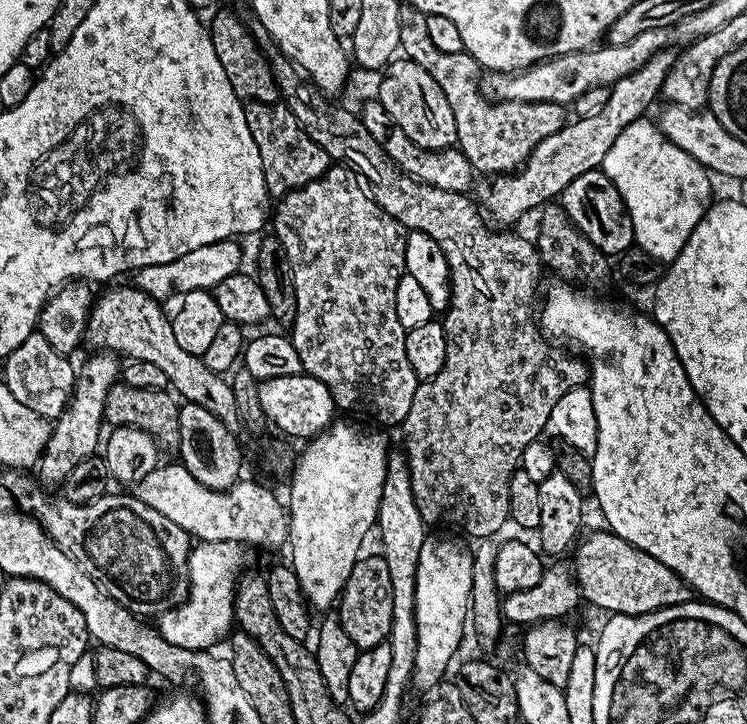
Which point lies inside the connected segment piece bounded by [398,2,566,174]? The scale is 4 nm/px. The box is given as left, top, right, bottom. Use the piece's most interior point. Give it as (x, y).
(497, 137)

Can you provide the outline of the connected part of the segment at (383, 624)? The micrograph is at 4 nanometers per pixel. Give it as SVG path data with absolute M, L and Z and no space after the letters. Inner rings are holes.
M383 555L364 556L353 563L350 578L338 597L338 615L342 630L346 630L350 642L357 650L373 648L387 641L390 622L394 620L394 598L390 586L390 566L386 566Z

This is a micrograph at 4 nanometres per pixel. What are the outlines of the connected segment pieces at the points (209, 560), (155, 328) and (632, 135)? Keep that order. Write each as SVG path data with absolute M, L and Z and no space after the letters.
M201 540L188 553L188 597L178 607L160 613L158 631L170 646L182 646L191 652L203 652L215 649L220 639L227 637L234 626L232 603L236 597L236 581L245 571L245 545L238 542L210 542Z
M135 286L112 288L109 292L102 293L101 296L99 293L92 305L92 312L88 316L88 328L84 331L84 340L92 347L92 350L103 350L105 353L115 354L120 358L128 356L129 361L152 363L166 374L171 391L181 401L202 406L202 410L210 410L210 414L214 414L214 418L218 418L227 428L235 429L238 417L231 383L221 373L211 372L201 357L186 354L186 350L182 350L182 346L178 346L178 342L174 339L169 313L167 311L164 313L160 308L163 308L161 301L150 298L141 288Z
M641 118L630 122L630 126L626 126L622 134L618 134L614 146L610 146L610 151L606 154L602 171L610 178L610 182L614 182L618 194L622 194L622 202L634 226L635 247L658 258L661 265L671 264L674 258L678 258L678 254L682 254L682 246L686 246L690 234L694 234L694 226L702 222L705 210L713 203L713 177L708 169L703 168L694 158L690 158L686 150L674 146L674 142L670 142L670 138L666 138L653 121L651 124L648 118Z

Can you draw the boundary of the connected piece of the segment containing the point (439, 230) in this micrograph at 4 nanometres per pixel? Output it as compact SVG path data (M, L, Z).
M272 50L267 53L268 65L270 66L270 70L274 74L274 78L276 79L276 85L278 86L278 90L280 91L280 100L282 101L287 108L294 114L294 118L298 118L298 122L302 126L302 130L306 130L306 134L310 134L310 138L314 142L318 142L318 146L322 146L322 150L326 150L326 154L328 155L329 161L339 162L341 165L347 166L352 169L353 172L356 173L357 177L362 181L367 193L372 197L372 200L383 210L386 214L390 214L395 218L398 223L403 226L405 229L411 230L413 232L421 232L422 234L430 234L430 238L434 238L434 242L438 242L438 246L442 246L442 254L446 254L446 262L450 266L450 282L452 283L452 293L450 294L450 302L448 303L448 308L445 312L442 313L442 323L444 329L446 330L446 362L442 362L442 370L438 370L438 374L434 374L429 378L429 380L422 380L417 383L416 389L414 390L414 398L410 402L410 414L406 414L406 418L404 419L404 423L402 425L402 431L404 431L404 445L402 445L402 451L408 461L408 469L410 470L410 486L414 490L414 498L416 499L416 505L418 506L418 510L422 514L422 518L424 519L425 525L432 526L432 524L441 524L441 529L444 530L452 530L448 528L457 528L460 532L465 532L468 536L476 536L475 538L492 538L497 534L495 532L500 532L504 528L504 523L507 525L509 523L510 517L508 511L510 510L510 478L513 474L518 471L518 465L520 459L522 458L522 454L526 450L526 446L530 446L530 442L534 442L535 440L541 439L545 434L546 429L549 427L550 421L552 419L552 411L554 410L554 406L558 402L558 398L562 398L562 394L566 394L566 390L574 390L575 388L583 388L585 385L589 383L590 380L590 368L587 363L579 355L571 356L568 352L563 352L562 349L559 348L559 343L553 342L549 337L545 336L543 332L540 330L540 326L537 320L537 317L534 315L534 308L532 312L532 303L537 303L538 300L538 292L536 296L536 287L540 284L540 272L542 273L542 261L540 258L539 252L536 251L535 243L531 239L528 240L524 236L515 236L512 233L512 230L496 230L500 232L491 232L490 229L484 225L485 217L482 215L481 209L478 207L477 201L475 199L471 200L471 195L465 194L463 192L447 192L446 190L442 190L438 186L430 186L426 182L422 182L421 180L416 180L412 176L408 176L406 173L400 169L399 166L393 164L391 160L388 159L387 156L384 155L384 151L382 150L382 146L378 146L378 142L374 142L374 138L370 138L370 130L366 130L366 126L363 122L361 122L359 115L355 111L351 112L348 108L343 108L340 104L332 104L333 102L329 97L325 96L323 92L319 92L315 86L315 84L309 82L307 79L302 78L301 73L298 71L295 64L292 63L291 60L288 60L280 53L278 50Z

